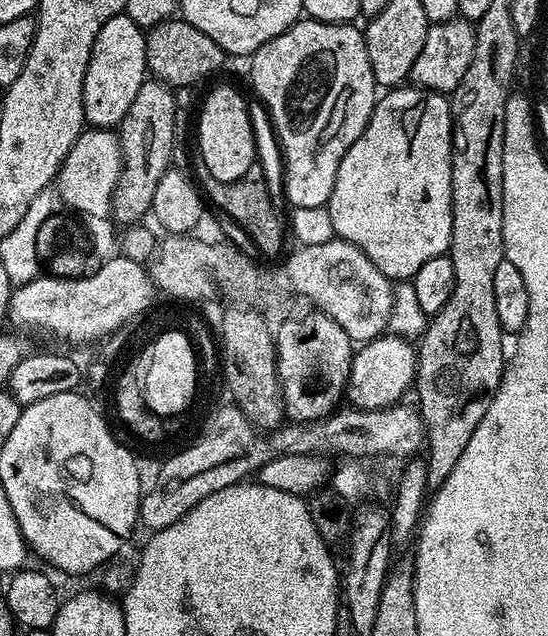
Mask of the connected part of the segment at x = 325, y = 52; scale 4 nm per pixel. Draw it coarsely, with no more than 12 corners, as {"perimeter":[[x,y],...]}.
{"perimeter":[[354,23],[250,57],[291,208],[324,207],[377,85]]}

